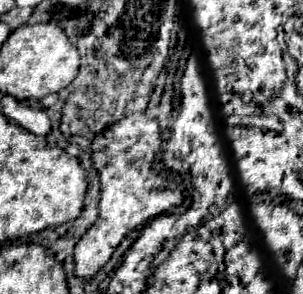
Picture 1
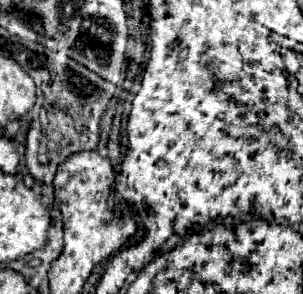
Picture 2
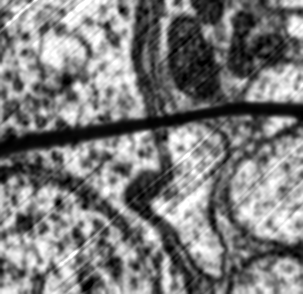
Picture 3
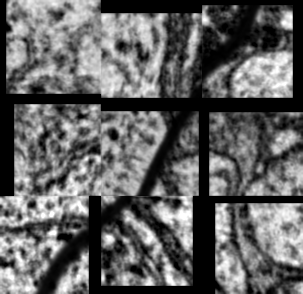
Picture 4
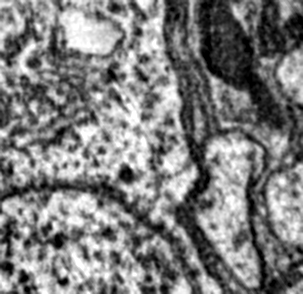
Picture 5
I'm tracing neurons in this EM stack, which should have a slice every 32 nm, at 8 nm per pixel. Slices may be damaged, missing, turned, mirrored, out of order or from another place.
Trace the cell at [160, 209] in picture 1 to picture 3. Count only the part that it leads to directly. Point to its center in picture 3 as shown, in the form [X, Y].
[185, 201]

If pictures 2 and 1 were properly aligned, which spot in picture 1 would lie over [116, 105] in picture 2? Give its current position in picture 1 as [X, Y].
[167, 65]

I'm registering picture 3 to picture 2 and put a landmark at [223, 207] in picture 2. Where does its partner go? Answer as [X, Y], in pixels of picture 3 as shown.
[47, 164]

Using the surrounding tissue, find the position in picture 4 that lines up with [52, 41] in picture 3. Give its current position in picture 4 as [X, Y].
[89, 54]

